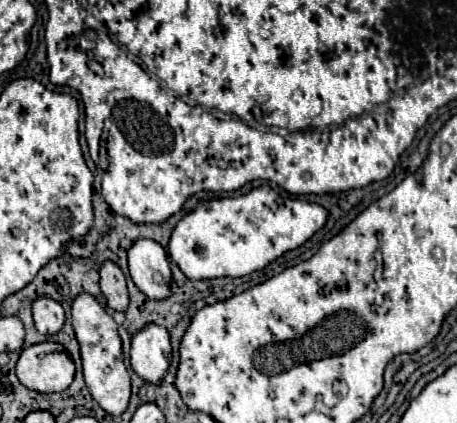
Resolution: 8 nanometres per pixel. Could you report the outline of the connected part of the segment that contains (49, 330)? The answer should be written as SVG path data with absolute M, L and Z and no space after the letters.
M40 295L34 299L32 303L32 315L34 315L34 323L36 329L44 335L52 335L56 331L60 331L60 327L64 325L64 309L58 301Z

